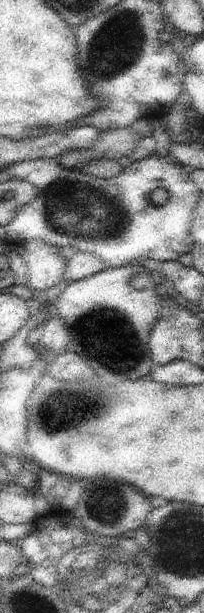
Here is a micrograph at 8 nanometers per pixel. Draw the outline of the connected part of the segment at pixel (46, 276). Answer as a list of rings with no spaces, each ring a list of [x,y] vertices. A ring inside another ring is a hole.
[[[33,238],[25,247],[23,257],[28,266],[29,281],[24,287],[18,284],[20,292],[27,294],[33,290],[47,291],[54,285],[67,281],[68,260],[61,255],[58,245]]]

